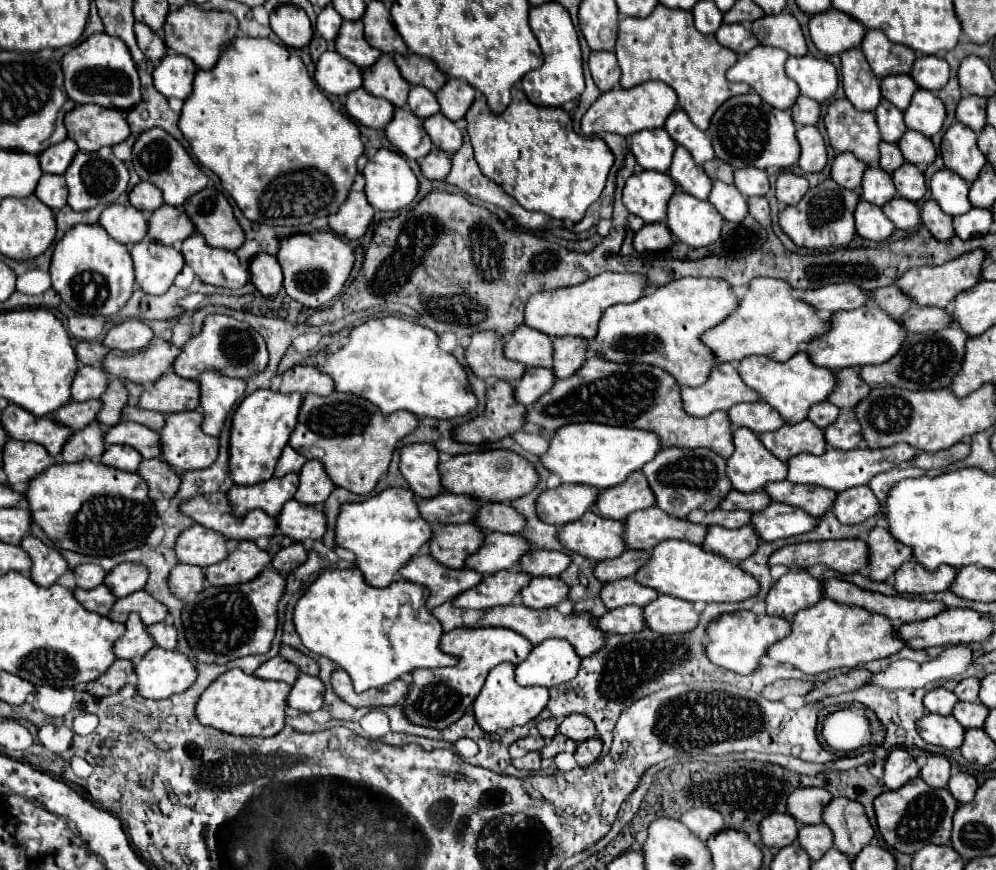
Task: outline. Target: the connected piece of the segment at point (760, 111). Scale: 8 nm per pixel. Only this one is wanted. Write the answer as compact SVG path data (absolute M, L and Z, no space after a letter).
M759 94L733 96L723 102L711 118L707 128L715 158L729 162L733 168L789 168L799 160L799 142L795 138L795 122L789 110L777 110L763 102Z

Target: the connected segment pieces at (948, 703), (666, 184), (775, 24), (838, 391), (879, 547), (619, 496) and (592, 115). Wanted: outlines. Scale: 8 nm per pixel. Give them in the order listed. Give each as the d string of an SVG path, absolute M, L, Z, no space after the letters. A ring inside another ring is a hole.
M943 686L927 692L925 698L923 698L923 704L925 704L927 712L931 712L931 714L941 714L941 716L951 714L955 702L957 702L957 696L955 696L949 688L943 688Z
M639 172L629 176L623 188L625 208L643 218L645 222L663 222L667 214L667 202L675 192L675 184L669 174L663 172Z
M789 12L763 16L753 22L751 30L759 40L759 44L781 48L791 56L807 54L807 44L805 44L801 26Z
M843 368L835 376L839 380L839 386L829 396L829 402L833 402L835 406L853 408L871 390L869 386L865 386L865 382L861 382L861 376L857 374L857 368Z
M873 528L867 538L869 544L869 566L873 580L889 580L903 562L913 558L913 550L909 546L901 546L893 542L893 536L887 528Z
M633 472L621 486L613 486L603 490L597 500L597 512L605 518L625 520L631 512L645 510L655 506L653 490L649 490L649 482L645 482L645 474Z
M651 80L651 82L639 84L639 86L629 88L629 90L613 88L609 92L603 92L591 104L591 108L581 118L581 130L587 136L601 134L601 132L613 132L613 134L619 134L619 136L631 136L631 134L641 132L641 130L663 128L663 124L665 124L667 116L673 112L673 108L677 108L677 94L665 82Z

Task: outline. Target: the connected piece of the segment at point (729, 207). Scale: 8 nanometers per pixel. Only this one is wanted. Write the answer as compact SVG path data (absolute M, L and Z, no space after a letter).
M715 180L713 190L709 194L709 202L727 222L741 222L747 216L747 200L739 194L739 190L733 184Z

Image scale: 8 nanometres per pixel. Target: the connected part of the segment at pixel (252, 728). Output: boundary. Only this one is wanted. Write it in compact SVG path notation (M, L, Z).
M231 668L201 694L197 702L197 718L205 726L235 736L275 736L285 726L285 708L291 688L293 686L287 682L261 680L245 674L241 668Z

